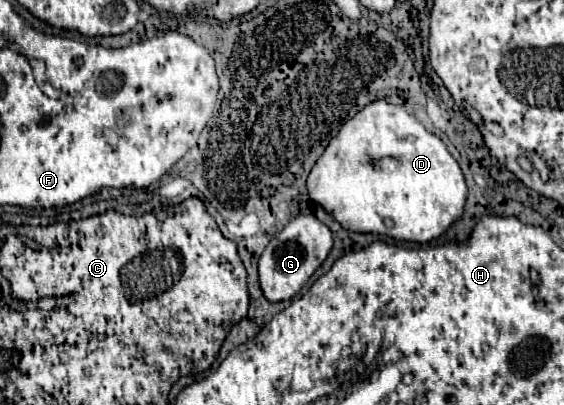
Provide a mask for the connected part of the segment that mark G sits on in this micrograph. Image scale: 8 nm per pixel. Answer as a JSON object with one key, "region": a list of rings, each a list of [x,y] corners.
{"region":[[[299,215],[287,223],[287,227],[269,241],[263,255],[259,257],[259,283],[265,299],[275,303],[295,297],[315,273],[315,269],[325,261],[331,245],[333,237],[329,227],[323,225],[315,215]]]}

